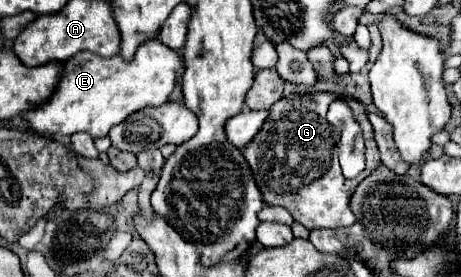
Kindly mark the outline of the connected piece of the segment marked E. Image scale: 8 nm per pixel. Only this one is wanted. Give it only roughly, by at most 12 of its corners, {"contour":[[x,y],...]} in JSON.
{"contour":[[159,40],[131,62],[79,52],[51,100],[39,136],[93,138],[167,102],[183,58]]}

